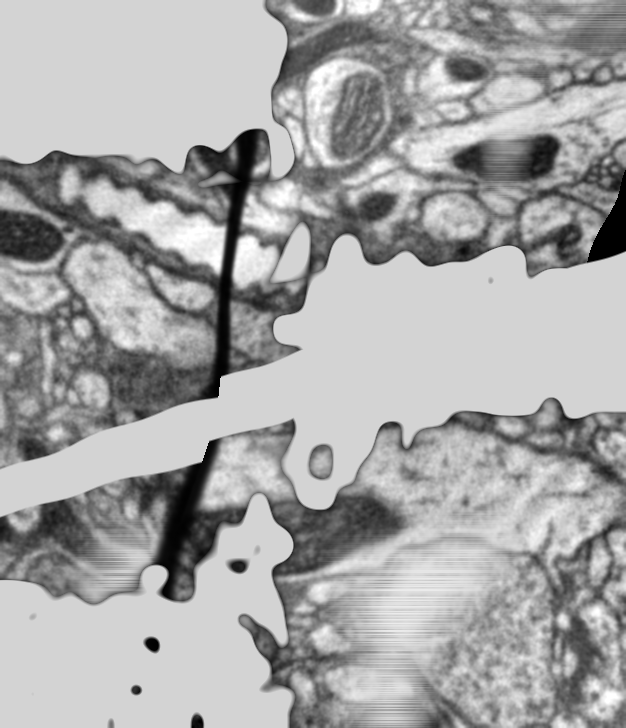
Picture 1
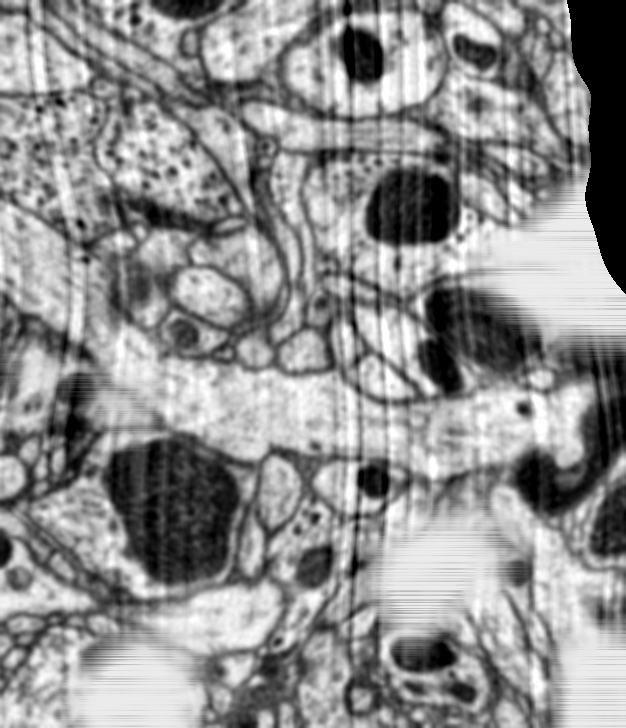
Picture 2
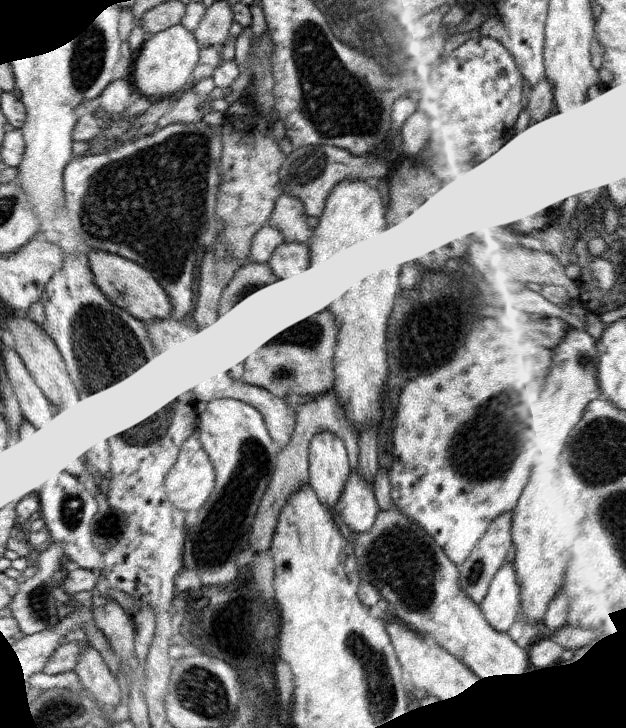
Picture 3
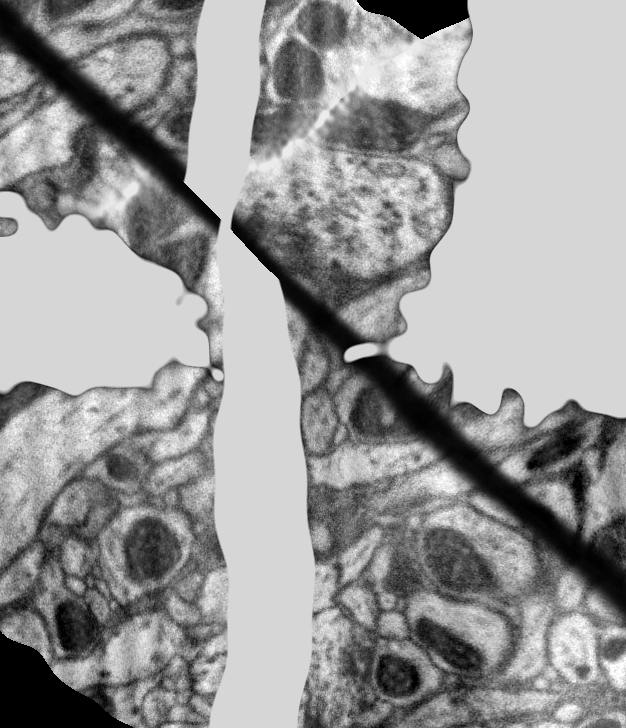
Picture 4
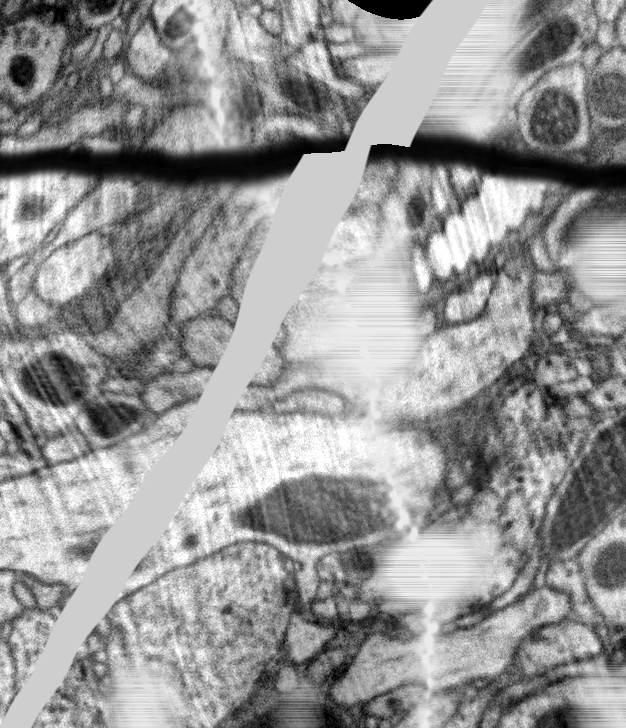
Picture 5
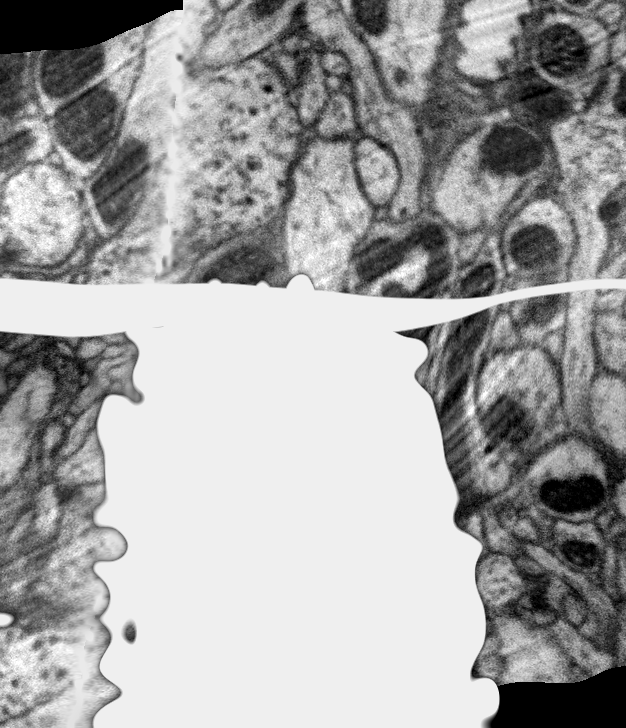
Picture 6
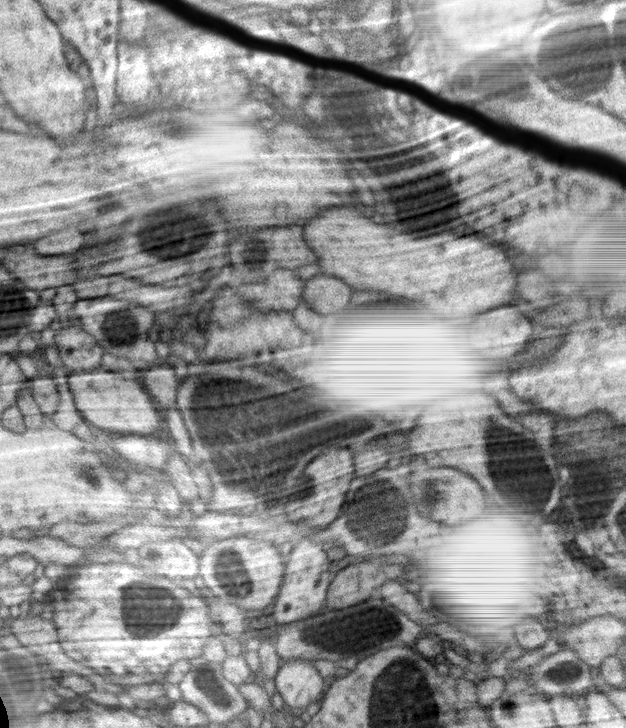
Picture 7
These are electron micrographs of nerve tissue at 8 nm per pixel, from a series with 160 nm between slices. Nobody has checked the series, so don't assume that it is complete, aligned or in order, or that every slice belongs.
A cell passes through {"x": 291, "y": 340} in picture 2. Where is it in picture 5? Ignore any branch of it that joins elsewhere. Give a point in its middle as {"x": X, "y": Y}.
{"x": 209, "y": 342}

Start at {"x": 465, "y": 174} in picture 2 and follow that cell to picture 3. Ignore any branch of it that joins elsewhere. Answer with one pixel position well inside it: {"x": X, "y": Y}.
{"x": 476, "y": 571}

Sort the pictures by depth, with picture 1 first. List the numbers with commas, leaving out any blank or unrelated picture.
1, 5, 4, 6, 7, 3, 2

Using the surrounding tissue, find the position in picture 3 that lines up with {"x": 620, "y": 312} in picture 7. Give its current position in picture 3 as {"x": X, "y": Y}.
{"x": 367, "y": 593}

